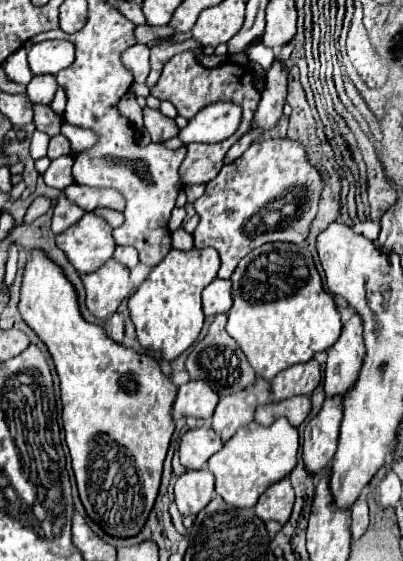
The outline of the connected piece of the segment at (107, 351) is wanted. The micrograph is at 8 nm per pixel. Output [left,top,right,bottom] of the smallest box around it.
[19,248,177,538]

